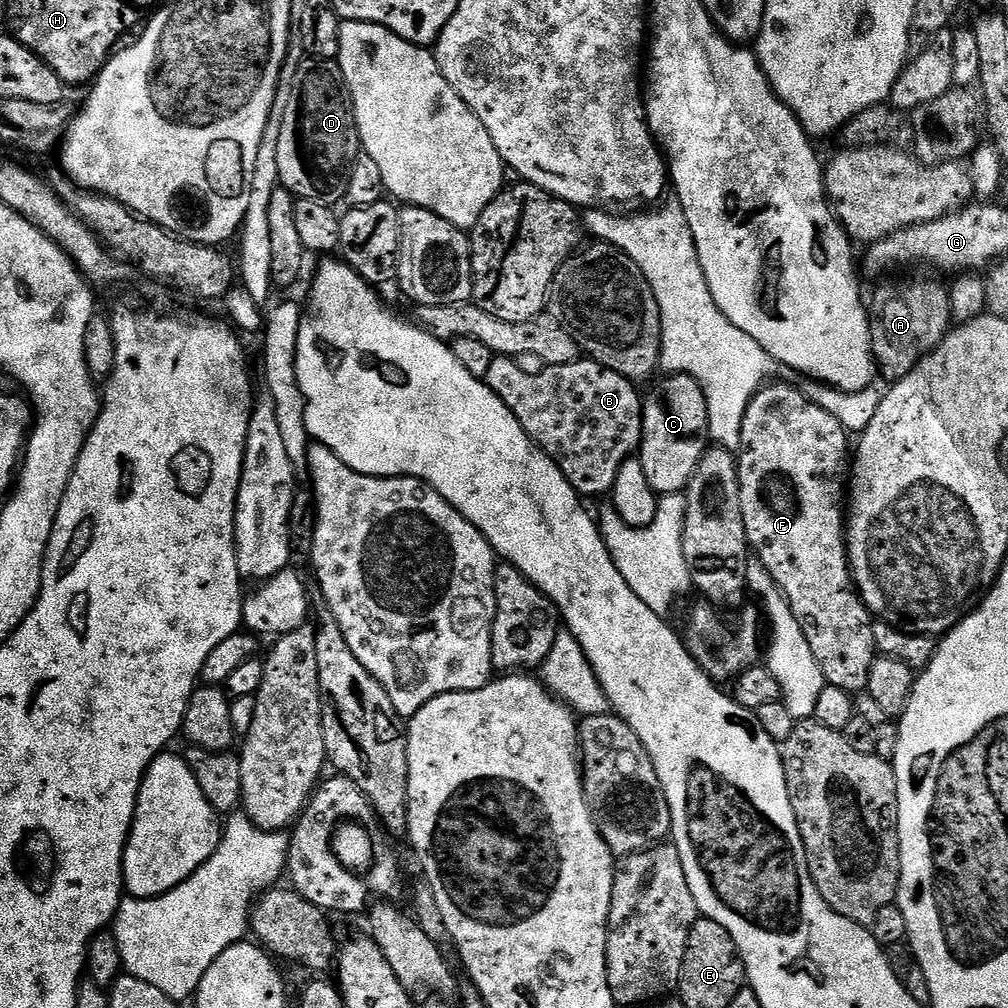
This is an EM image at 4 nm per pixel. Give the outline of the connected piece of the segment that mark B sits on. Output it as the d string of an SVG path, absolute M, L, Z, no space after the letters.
M496 356L490 362L490 370L486 377L486 383L491 392L498 394L498 398L508 407L510 414L514 414L514 418L518 418L522 430L526 430L528 437L555 462L558 470L562 470L562 474L566 474L566 482L570 482L570 486L574 486L574 490L582 498L588 498L588 496L607 497L618 478L618 470L628 460L633 459L637 455L640 440L642 439L642 414L644 413L641 393L636 393L637 385L633 381L622 378L622 374L618 374L614 370L602 366L597 360L581 358L572 364L549 364L538 374L526 374L526 370L522 370L516 365L513 357Z

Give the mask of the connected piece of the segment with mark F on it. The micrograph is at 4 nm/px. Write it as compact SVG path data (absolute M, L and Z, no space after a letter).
M771 384L756 393L742 422L738 467L748 547L788 599L802 634L806 634L806 642L810 642L810 650L814 650L825 685L853 694L863 693L878 653L872 629L874 617L856 591L848 565L846 481L850 476L850 433L834 414L822 410L801 389L799 392L786 384Z

